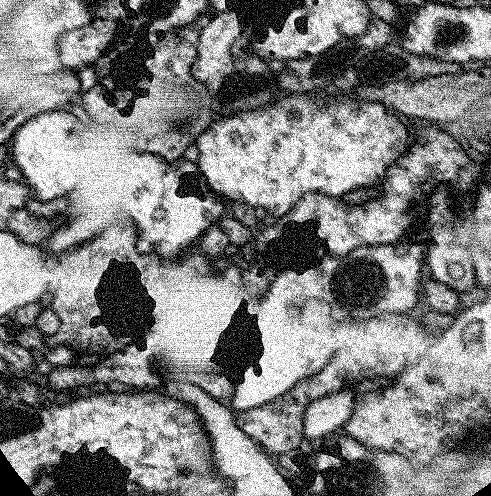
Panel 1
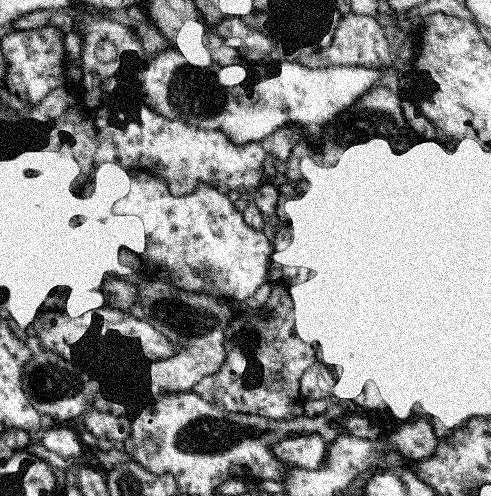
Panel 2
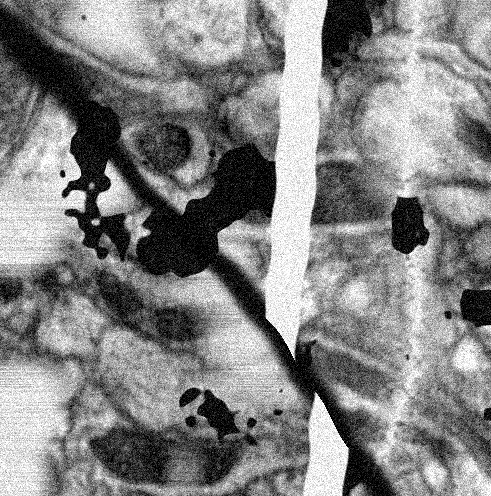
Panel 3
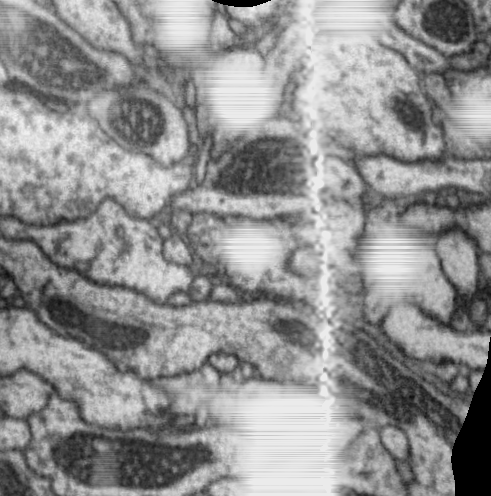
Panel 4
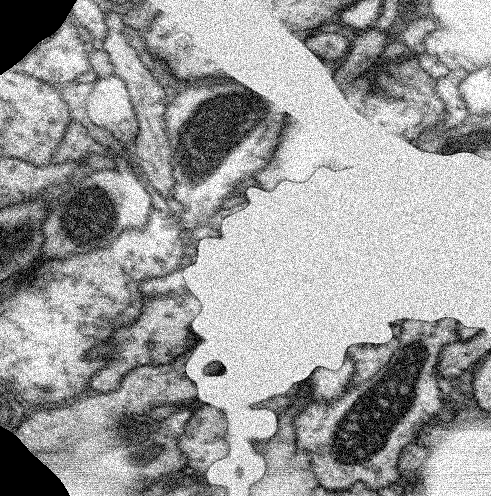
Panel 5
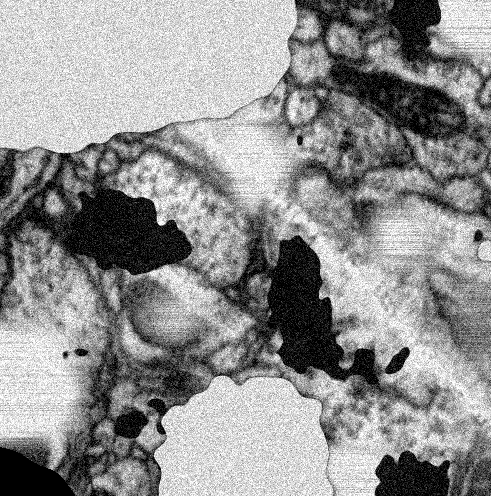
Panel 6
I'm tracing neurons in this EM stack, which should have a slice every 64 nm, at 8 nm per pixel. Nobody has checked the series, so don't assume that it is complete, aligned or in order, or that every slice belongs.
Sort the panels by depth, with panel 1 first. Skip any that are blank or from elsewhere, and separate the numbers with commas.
1, 2, 6, 5, 4, 3

